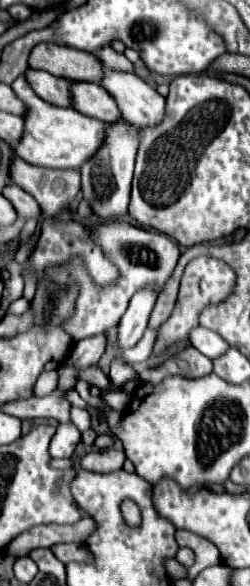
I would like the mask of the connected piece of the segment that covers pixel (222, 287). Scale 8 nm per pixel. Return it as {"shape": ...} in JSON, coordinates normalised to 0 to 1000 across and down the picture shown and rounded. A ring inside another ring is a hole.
{"shape":[[[800,437],[784,444],[768,444],[728,471],[728,485],[720,485],[720,502],[712,502],[712,519],[704,529],[688,532],[688,539],[640,556],[640,570],[616,590],[616,604],[640,604],[664,590],[680,590],[688,584],[712,580],[744,580],[752,567],[768,560],[792,556],[792,536],[816,522],[832,519],[864,519],[888,515],[936,491],[936,464],[920,461],[920,454],[888,451],[864,440],[832,440],[832,437]]]}

